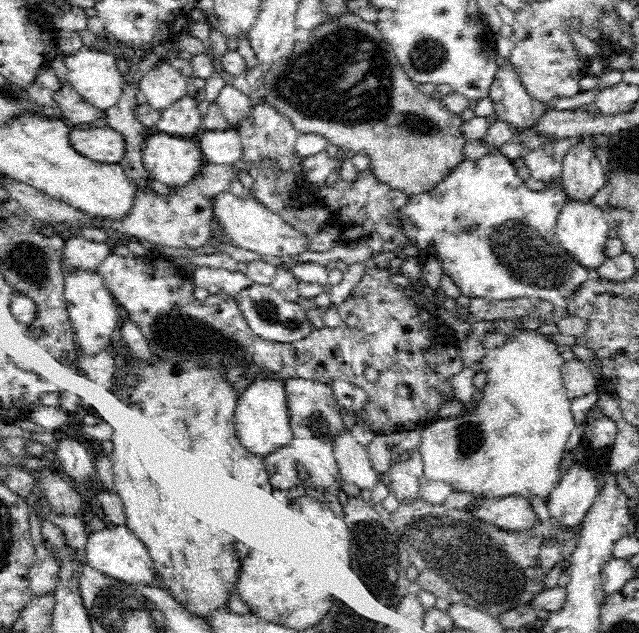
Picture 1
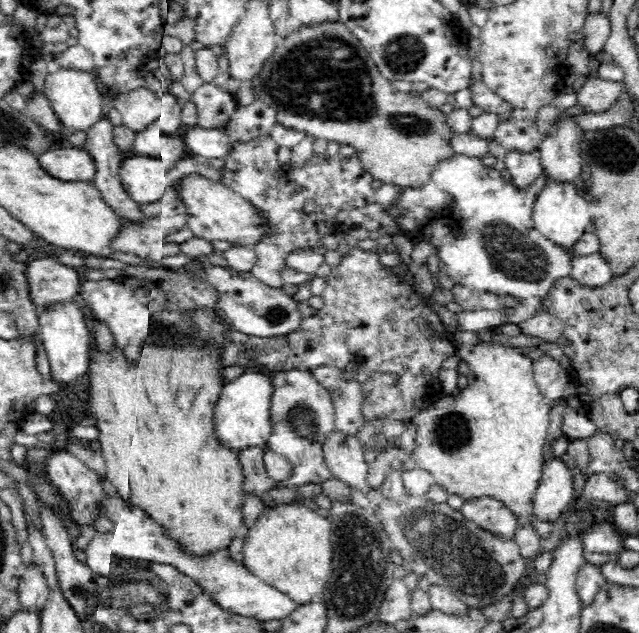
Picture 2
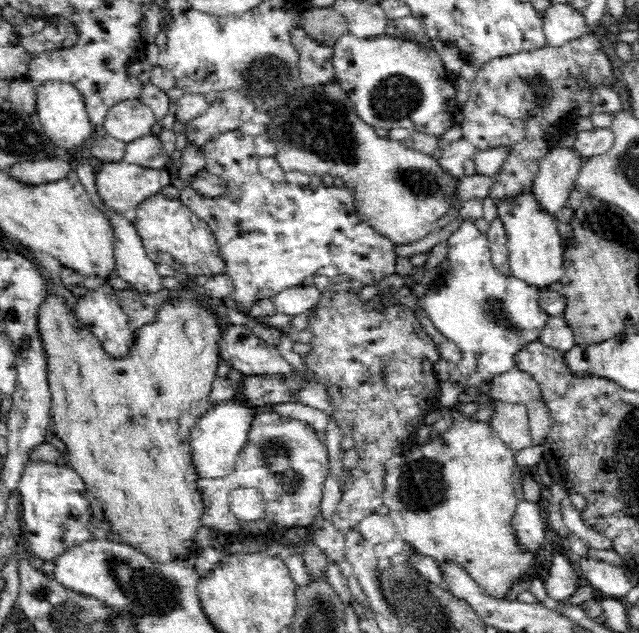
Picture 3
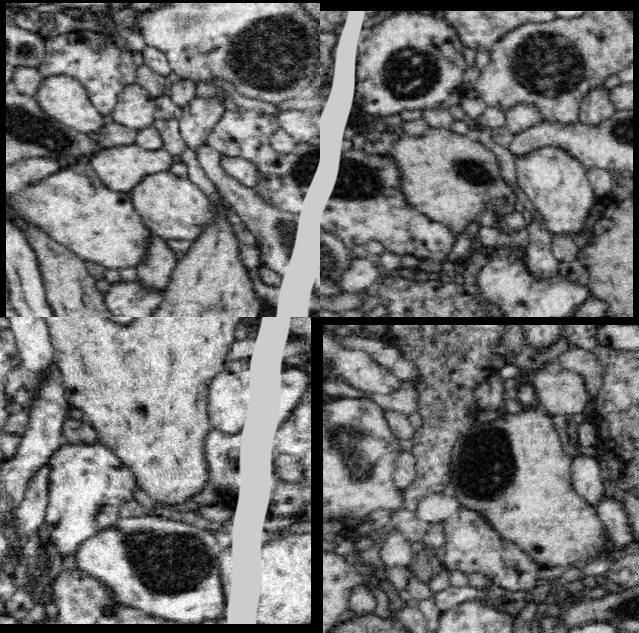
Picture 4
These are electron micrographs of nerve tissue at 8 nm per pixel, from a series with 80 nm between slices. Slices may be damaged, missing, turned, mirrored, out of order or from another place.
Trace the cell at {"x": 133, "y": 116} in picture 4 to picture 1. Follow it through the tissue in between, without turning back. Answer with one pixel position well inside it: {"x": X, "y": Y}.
{"x": 164, "y": 85}

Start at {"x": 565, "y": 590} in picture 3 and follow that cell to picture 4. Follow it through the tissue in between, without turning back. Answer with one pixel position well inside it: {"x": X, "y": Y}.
{"x": 617, "y": 524}

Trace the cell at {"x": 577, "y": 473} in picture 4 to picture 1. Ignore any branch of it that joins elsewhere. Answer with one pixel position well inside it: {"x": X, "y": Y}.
{"x": 571, "y": 498}

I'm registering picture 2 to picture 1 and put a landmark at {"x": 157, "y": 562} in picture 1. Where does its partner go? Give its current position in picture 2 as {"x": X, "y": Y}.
{"x": 158, "y": 530}

